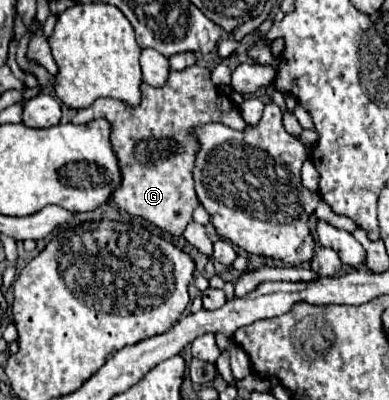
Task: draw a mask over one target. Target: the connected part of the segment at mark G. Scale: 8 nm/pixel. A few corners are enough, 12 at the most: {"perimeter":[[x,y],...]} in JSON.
{"perimeter":[[170,70],[130,108],[98,98],[120,166],[110,202],[180,238],[198,206],[190,130],[244,130],[210,70]]}

